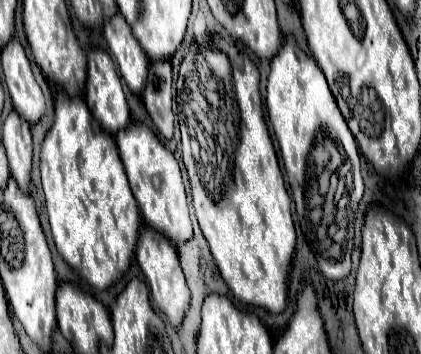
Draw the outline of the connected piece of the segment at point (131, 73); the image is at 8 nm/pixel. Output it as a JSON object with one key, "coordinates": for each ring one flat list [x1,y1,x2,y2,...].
{"coordinates":[[111,16,103,24,103,36,111,50,111,56,119,68,121,78,129,86,129,90,139,96,141,88,145,88,147,72,149,72,149,58,141,52,135,36,129,32,123,16]]}

